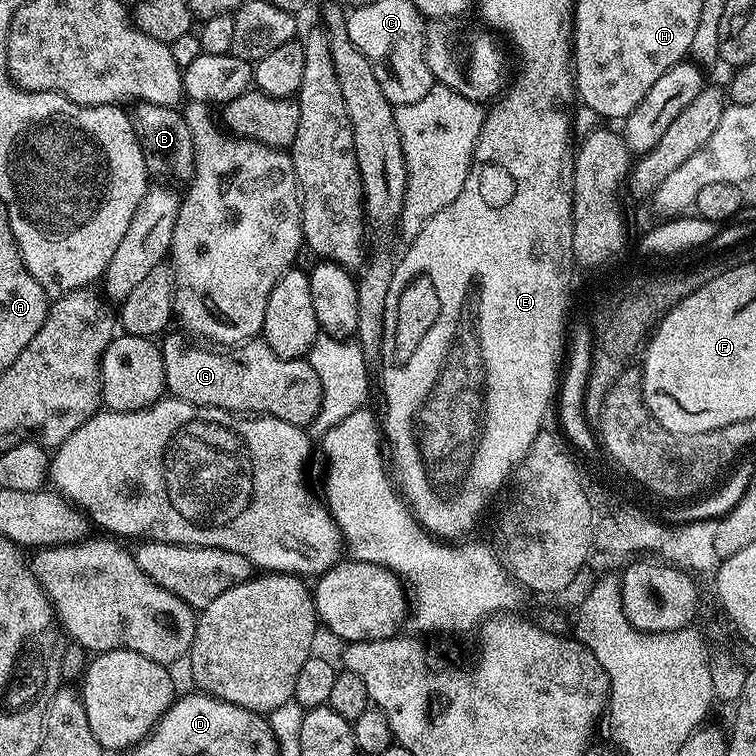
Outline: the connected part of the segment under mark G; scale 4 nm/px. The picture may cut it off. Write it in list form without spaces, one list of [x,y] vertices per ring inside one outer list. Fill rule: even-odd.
[[[183,331],[171,332],[163,337],[160,353],[164,363],[164,387],[175,399],[188,400],[192,404],[201,404],[207,408],[225,408],[227,412],[237,414],[273,416],[282,418],[282,422],[301,426],[307,426],[319,414],[322,404],[322,384],[318,382],[318,374],[314,374],[307,359],[278,358],[278,354],[274,354],[274,350],[270,350],[270,346],[260,338],[245,340],[242,344],[224,350],[224,353],[215,352],[212,349],[215,347],[212,346],[188,348],[189,337]]]

